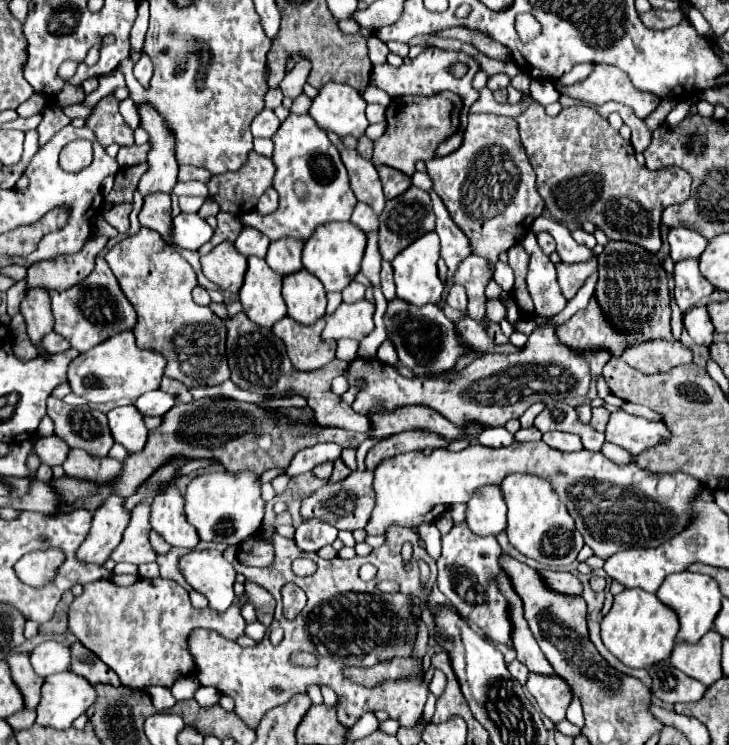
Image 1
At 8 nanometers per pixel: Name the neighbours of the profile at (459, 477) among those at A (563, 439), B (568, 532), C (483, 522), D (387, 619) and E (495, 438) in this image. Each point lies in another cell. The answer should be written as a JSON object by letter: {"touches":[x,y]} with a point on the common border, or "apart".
{"A":{"touches":[559,449]},"B":{"touches":[555,493]},"C":{"touches":[480,487]},"D":{"touches":[396,524]},"E":{"touches":[493,446]}}

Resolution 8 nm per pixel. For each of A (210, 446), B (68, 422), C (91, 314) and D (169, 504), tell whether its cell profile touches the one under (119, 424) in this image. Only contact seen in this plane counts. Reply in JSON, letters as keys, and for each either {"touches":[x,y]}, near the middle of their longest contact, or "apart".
{"A":{"touches":[143,446]},"B":{"touches":[109,428]},"C":"apart","D":"apart"}

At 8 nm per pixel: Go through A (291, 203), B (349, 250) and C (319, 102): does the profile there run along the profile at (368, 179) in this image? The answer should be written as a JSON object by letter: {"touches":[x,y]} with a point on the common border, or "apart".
{"A":{"touches":[345,166]},"B":"apart","C":{"touches":[336,134]}}

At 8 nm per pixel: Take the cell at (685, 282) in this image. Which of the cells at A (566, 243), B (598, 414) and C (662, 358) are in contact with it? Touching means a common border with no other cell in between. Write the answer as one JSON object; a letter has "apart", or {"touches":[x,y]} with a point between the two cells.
{"A":"apart","B":"apart","C":"apart"}

